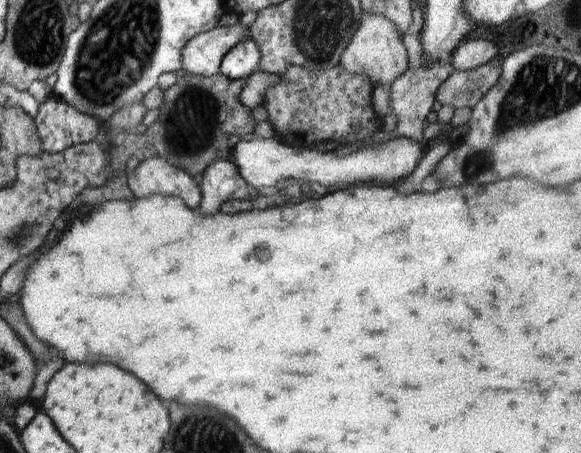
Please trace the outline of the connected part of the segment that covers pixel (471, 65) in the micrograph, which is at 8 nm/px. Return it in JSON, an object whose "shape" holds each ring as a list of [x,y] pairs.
{"shape":[[[483,39],[467,40],[456,46],[449,56],[454,70],[473,70],[485,65],[493,57],[498,57],[498,47],[491,41]]]}

